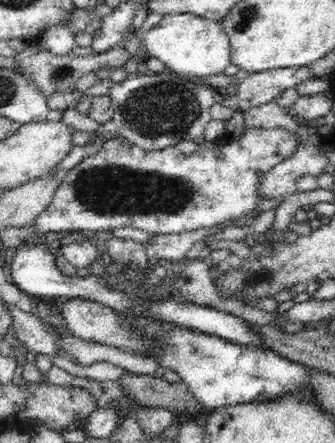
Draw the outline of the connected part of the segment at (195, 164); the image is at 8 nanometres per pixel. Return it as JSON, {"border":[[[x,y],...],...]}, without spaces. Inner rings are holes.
{"border":[[[247,128],[244,131],[242,137],[237,141],[232,141],[228,137],[221,138],[217,141],[210,141],[206,144],[200,144],[199,149],[192,153],[191,155],[185,155],[180,153],[175,147],[167,146],[162,150],[151,150],[147,151],[135,144],[132,144],[124,136],[117,135],[117,137],[112,137],[106,140],[102,144],[102,148],[93,155],[84,157],[78,164],[75,165],[72,170],[67,171],[64,180],[58,184],[58,188],[54,193],[50,204],[39,215],[35,218],[33,222],[34,230],[38,234],[38,238],[44,235],[60,236],[75,231],[83,231],[89,233],[90,235],[95,234],[98,230],[114,230],[116,228],[132,226],[138,228],[138,230],[146,230],[146,232],[151,235],[162,235],[162,234],[184,234],[186,232],[192,232],[191,230],[198,230],[199,228],[210,227],[214,228],[214,231],[219,230],[220,224],[224,222],[232,222],[236,220],[238,226],[249,226],[254,222],[256,217],[253,217],[254,208],[256,208],[256,202],[262,199],[257,191],[257,184],[261,179],[261,176],[268,172],[276,163],[286,160],[293,152],[294,149],[300,145],[299,138],[295,134],[288,130],[287,128]]]}

